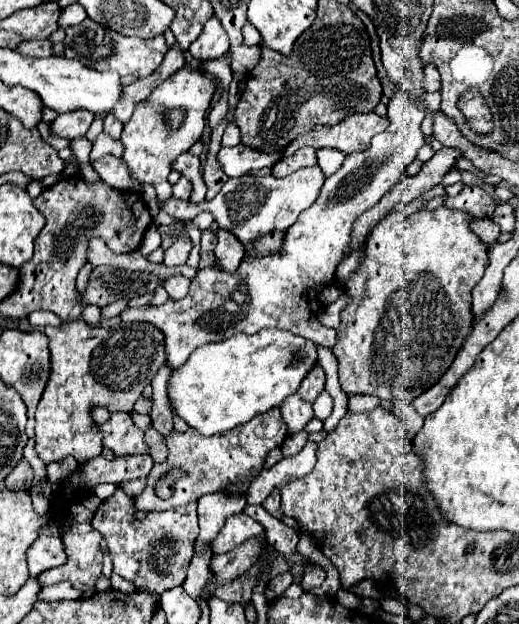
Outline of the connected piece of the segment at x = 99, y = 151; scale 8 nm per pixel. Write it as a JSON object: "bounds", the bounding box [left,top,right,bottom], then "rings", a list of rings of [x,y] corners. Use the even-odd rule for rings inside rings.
{"bounds":[89,133,123,161],"rings":[[[101,133],[101,135],[95,139],[95,143],[93,143],[93,151],[91,151],[89,161],[97,161],[99,157],[103,157],[103,155],[107,155],[107,153],[111,153],[111,155],[121,155],[121,153],[123,153],[123,147],[121,147],[119,141],[113,141],[109,135]]]}

